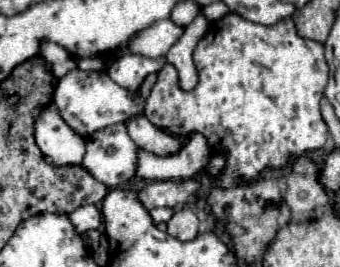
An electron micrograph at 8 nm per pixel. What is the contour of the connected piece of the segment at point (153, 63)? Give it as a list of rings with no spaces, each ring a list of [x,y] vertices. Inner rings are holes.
[[[126,53],[110,65],[108,75],[118,85],[130,91],[136,91],[138,85],[144,81],[144,77],[150,73],[158,73],[164,67],[164,63],[166,63],[166,57],[150,59],[138,53]]]

